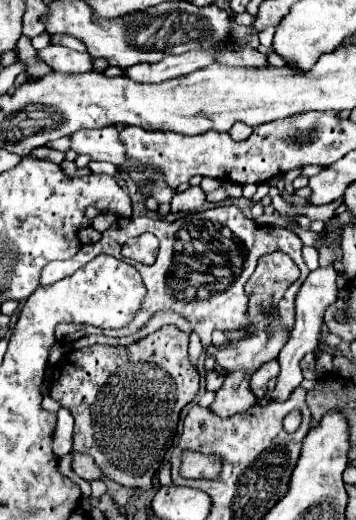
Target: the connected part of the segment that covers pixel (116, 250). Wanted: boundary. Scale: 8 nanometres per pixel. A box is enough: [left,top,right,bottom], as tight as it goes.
[40,205,310,347]

